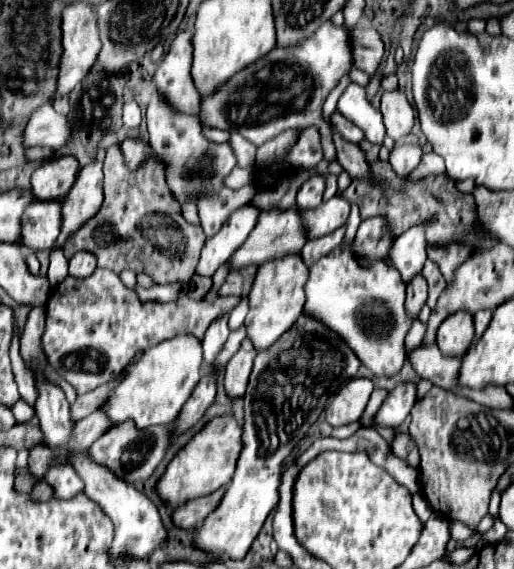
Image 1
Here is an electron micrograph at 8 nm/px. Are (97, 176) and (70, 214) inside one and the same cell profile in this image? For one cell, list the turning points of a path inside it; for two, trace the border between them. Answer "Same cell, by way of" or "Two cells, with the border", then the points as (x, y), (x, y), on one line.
Same cell, by way of (76, 203)

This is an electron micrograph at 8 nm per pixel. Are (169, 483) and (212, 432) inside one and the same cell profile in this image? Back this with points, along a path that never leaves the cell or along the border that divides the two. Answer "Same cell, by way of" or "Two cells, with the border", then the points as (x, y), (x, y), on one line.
Same cell, by way of (181, 470)

